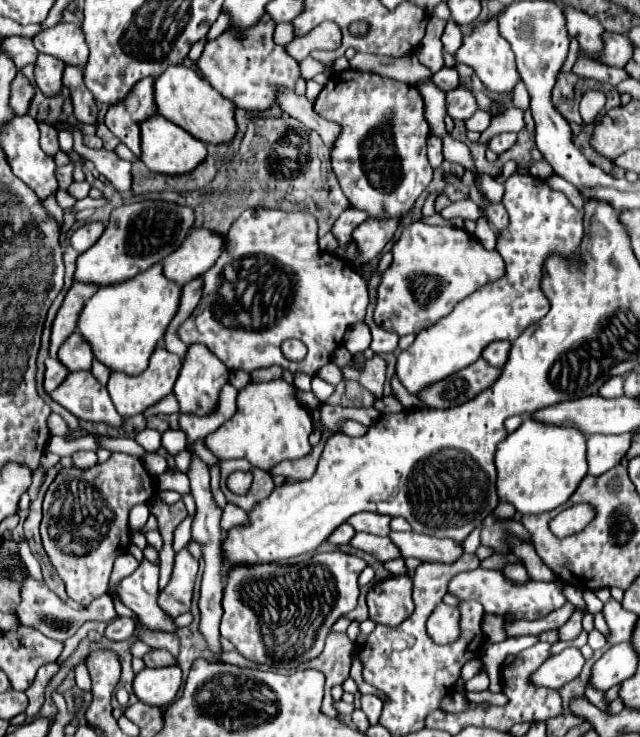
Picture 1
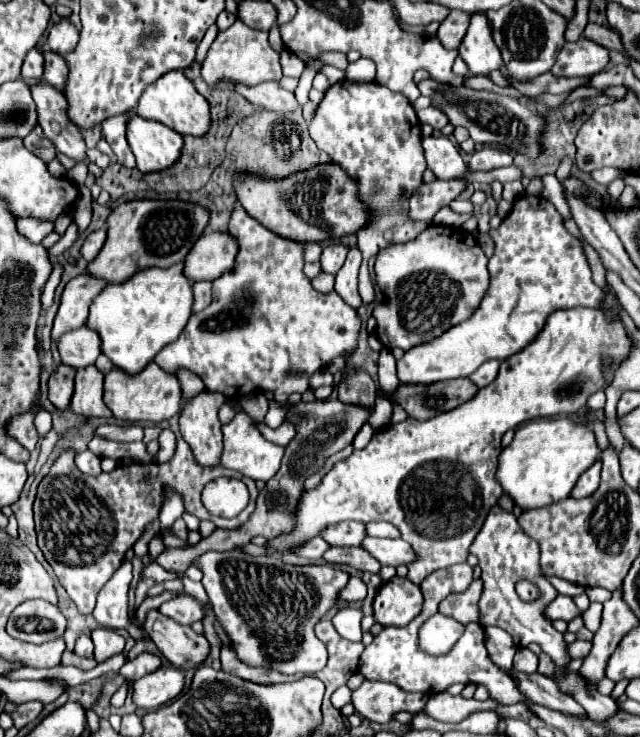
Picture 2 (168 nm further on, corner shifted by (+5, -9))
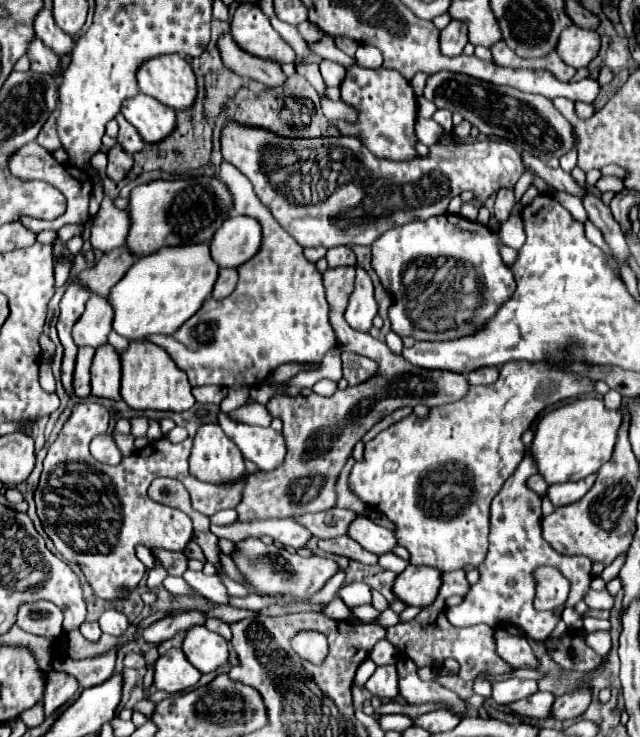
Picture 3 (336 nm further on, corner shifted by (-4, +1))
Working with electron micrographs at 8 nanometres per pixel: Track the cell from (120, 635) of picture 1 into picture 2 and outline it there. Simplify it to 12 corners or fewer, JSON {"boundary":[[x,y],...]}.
{"boundary":[[110,628],[92,630],[94,656],[104,662],[124,650],[124,638]]}

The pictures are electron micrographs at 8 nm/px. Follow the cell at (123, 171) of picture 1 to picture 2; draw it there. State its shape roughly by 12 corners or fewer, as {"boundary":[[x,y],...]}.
{"boundary":[[44,80],[30,92],[38,124],[58,152],[86,160],[82,132],[64,94]]}

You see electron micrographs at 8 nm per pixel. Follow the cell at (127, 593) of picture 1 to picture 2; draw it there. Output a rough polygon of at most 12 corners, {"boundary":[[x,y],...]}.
{"boundary":[[158,610],[144,630],[176,668],[198,668],[210,642]]}

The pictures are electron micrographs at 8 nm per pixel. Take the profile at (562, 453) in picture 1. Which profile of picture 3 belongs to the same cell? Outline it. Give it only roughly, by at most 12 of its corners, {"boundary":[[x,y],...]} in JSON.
{"boundary":[[585,396],[537,420],[529,446],[549,486],[611,458],[621,412]]}

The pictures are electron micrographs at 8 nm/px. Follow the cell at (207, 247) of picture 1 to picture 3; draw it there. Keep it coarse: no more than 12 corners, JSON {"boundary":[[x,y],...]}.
{"boundary":[[229,216],[209,246],[219,268],[261,248],[261,226]]}

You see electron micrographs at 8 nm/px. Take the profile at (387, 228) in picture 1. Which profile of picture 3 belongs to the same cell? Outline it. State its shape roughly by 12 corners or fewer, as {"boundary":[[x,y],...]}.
{"boundary":[[357,266],[357,278],[345,320],[369,332],[377,316],[373,282]]}

